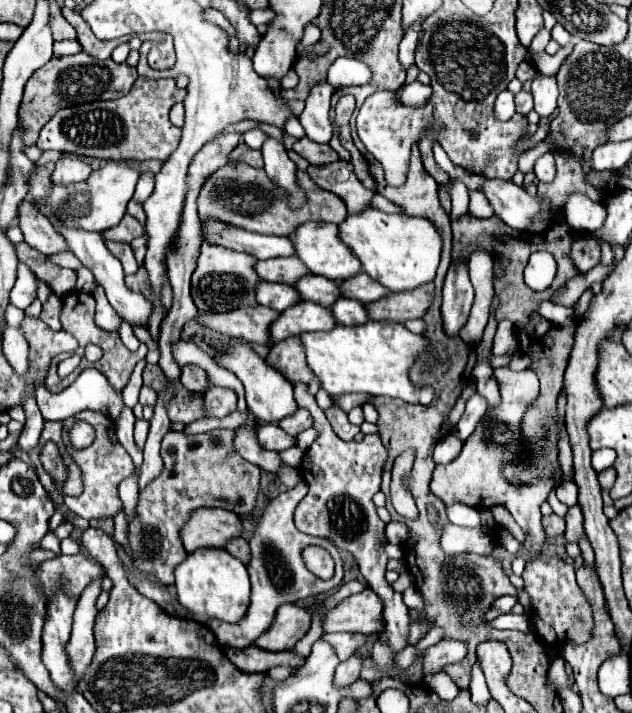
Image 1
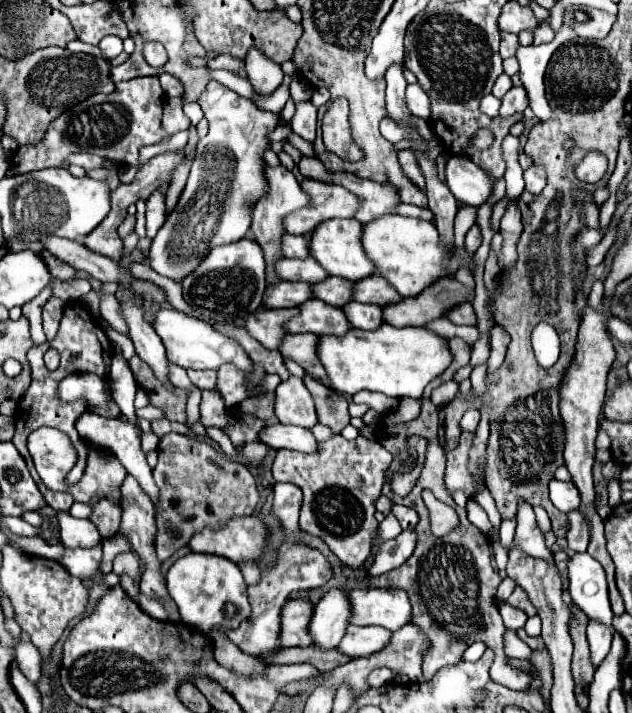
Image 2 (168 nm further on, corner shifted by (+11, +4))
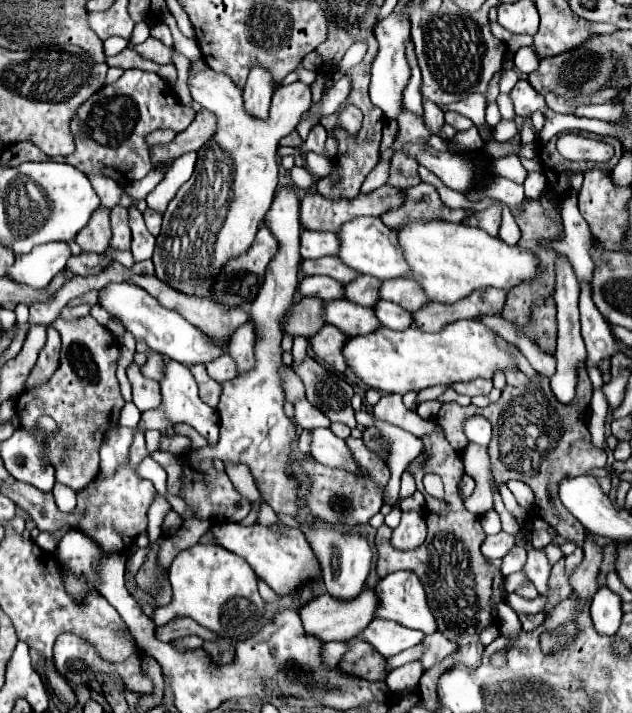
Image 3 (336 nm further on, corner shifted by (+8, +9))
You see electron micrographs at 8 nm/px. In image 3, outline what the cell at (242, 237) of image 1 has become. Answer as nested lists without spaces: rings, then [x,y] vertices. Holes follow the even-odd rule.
[[[303,231],[301,233],[301,257],[319,259],[339,253],[339,237],[335,233],[323,231]]]

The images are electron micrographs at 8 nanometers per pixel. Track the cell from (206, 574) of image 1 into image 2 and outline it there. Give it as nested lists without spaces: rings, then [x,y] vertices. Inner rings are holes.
[[[190,552],[178,558],[166,574],[166,586],[168,586],[168,594],[178,606],[182,622],[202,632],[210,632],[216,626],[238,628],[238,624],[250,614],[246,582],[238,566],[224,556]]]

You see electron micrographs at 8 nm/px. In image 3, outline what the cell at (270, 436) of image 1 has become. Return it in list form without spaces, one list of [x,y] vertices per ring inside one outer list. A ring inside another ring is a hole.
[[[313,429],[311,455],[327,467],[339,467],[339,469],[365,475],[363,469],[355,465],[355,459],[351,457],[351,449],[347,449],[347,443],[339,439],[331,429]]]

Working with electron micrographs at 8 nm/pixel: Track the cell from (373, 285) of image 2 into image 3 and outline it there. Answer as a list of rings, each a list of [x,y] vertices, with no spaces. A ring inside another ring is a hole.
[[[411,277],[383,281],[381,297],[401,305],[403,309],[407,309],[411,313],[415,313],[415,311],[423,309],[423,305],[431,303],[431,299],[423,293],[423,289],[419,289],[419,285],[415,285],[415,279],[411,279]]]

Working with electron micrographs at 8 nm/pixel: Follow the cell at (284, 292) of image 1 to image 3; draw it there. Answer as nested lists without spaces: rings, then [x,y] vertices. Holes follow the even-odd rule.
[[[305,277],[299,285],[303,297],[319,297],[325,303],[343,297],[343,283],[333,277]]]

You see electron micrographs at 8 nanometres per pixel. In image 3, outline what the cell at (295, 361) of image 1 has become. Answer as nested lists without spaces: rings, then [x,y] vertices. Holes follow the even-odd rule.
[[[325,325],[315,337],[311,337],[315,357],[339,373],[347,371],[347,361],[343,357],[343,341],[347,341],[347,337],[349,335],[343,335],[341,329]]]

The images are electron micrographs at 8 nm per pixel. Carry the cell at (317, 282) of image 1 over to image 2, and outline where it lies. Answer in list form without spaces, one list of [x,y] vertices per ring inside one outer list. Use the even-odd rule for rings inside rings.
[[[328,276],[322,282],[312,284],[312,294],[322,302],[340,308],[352,300],[352,282],[338,276]]]

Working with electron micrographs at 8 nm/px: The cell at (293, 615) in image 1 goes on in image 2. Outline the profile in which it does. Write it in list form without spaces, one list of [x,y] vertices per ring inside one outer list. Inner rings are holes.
[[[288,600],[284,602],[282,606],[282,612],[280,612],[280,646],[308,646],[312,644],[312,638],[308,634],[308,622],[312,618],[312,604],[306,602],[306,600]]]

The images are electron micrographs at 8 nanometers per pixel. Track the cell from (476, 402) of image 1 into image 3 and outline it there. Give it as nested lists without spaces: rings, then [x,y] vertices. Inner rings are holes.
[[[479,415],[469,417],[465,421],[465,435],[471,443],[487,447],[489,441],[491,441],[491,423],[485,417],[479,417]]]

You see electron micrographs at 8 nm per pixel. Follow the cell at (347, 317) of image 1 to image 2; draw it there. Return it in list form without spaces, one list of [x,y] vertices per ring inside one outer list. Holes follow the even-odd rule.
[[[348,302],[342,306],[350,326],[362,328],[362,330],[376,330],[384,320],[382,320],[382,310],[380,306],[374,304],[362,304],[362,302]]]

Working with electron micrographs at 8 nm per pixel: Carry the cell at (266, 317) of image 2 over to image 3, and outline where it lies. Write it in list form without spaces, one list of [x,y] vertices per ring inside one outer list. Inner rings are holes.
[[[303,297],[297,305],[293,305],[287,321],[283,323],[283,331],[291,333],[293,337],[303,335],[303,337],[313,337],[323,325],[323,305],[325,301],[317,297]]]

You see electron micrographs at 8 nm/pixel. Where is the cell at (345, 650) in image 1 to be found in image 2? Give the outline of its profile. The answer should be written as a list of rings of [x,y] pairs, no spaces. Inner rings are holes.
[[[348,626],[342,642],[338,644],[340,652],[354,658],[354,656],[366,656],[366,654],[374,654],[378,650],[382,650],[388,640],[390,640],[388,630],[380,628],[380,626]]]

